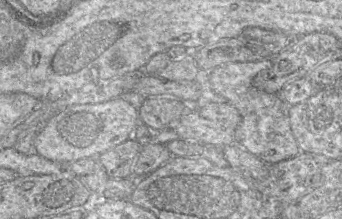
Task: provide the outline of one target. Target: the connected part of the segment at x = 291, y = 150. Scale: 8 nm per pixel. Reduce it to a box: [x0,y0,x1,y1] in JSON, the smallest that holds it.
[208,59,300,164]

